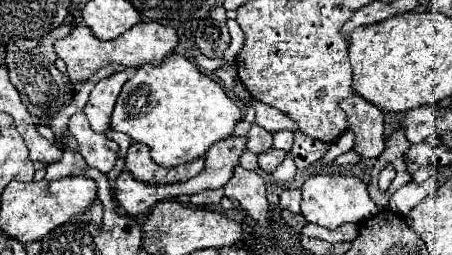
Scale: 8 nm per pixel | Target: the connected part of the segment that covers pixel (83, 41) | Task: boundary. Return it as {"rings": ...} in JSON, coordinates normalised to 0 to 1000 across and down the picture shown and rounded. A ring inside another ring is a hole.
{"rings":[[[343,82],[303,90],[281,129],[272,129],[268,145],[246,153],[246,161],[215,153],[201,129],[201,114],[192,114],[192,106],[166,106],[148,145],[122,161],[122,208],[126,208],[131,231],[144,239],[153,310],[162,325],[184,325],[201,294],[210,294],[223,263],[246,255],[246,247],[259,247],[259,255],[272,255],[272,263],[294,263],[294,271],[303,271],[321,247],[356,255],[356,239],[392,184],[392,169],[396,169],[396,145],[392,145],[387,114],[365,106],[356,90],[343,90]]]}

